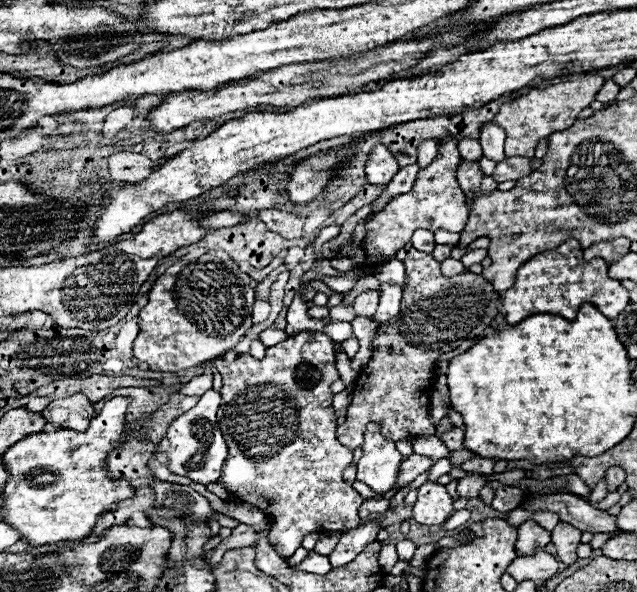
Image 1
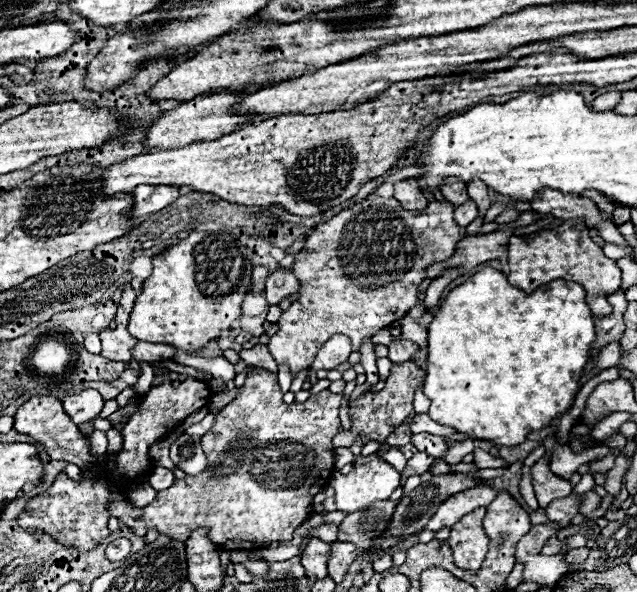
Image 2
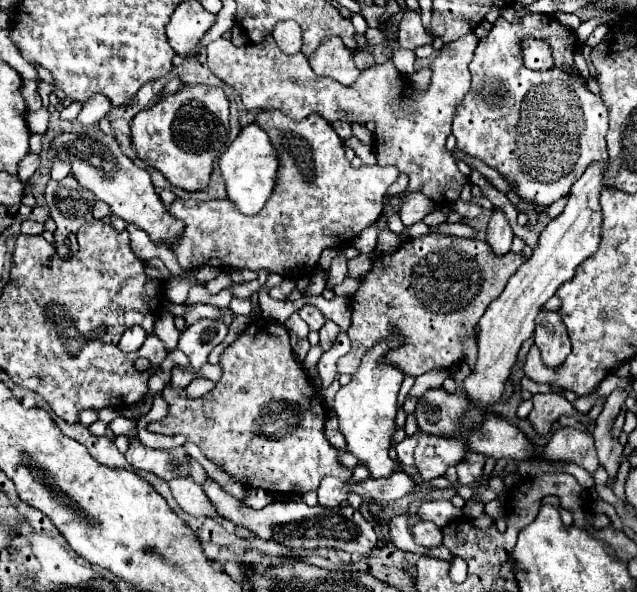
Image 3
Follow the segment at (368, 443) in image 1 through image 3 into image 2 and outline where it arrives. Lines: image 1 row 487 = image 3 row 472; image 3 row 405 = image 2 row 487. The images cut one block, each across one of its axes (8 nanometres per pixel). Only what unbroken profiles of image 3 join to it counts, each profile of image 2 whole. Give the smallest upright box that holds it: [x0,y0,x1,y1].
[330,456,400,514]

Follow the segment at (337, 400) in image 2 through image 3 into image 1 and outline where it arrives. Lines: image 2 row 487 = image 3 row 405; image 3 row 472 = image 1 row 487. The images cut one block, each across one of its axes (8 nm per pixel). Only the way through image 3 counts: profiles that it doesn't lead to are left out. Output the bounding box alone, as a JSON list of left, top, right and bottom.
[218,332,364,556]

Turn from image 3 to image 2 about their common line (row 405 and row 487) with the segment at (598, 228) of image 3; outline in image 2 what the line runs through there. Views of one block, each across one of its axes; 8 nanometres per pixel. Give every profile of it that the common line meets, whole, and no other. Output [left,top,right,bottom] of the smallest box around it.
[424,486,498,532]

